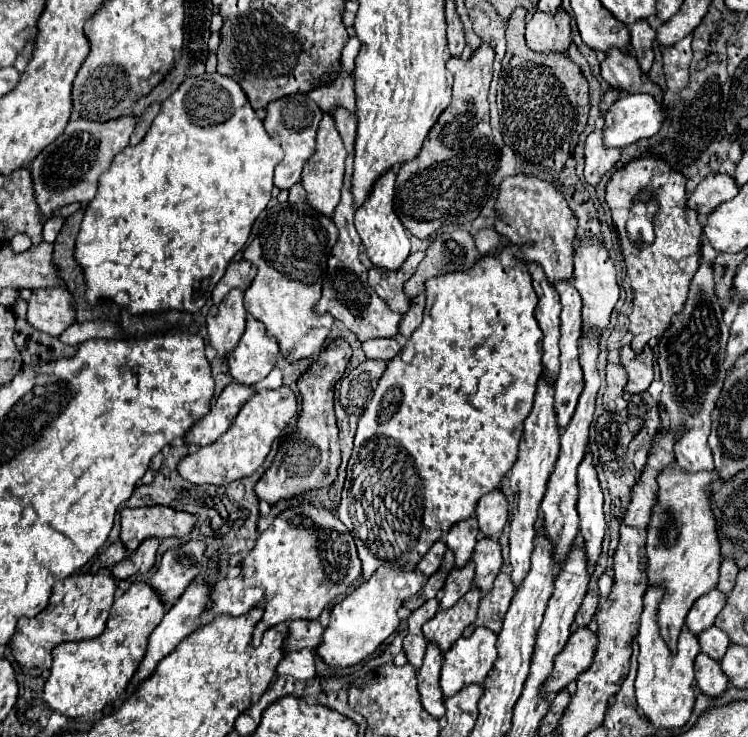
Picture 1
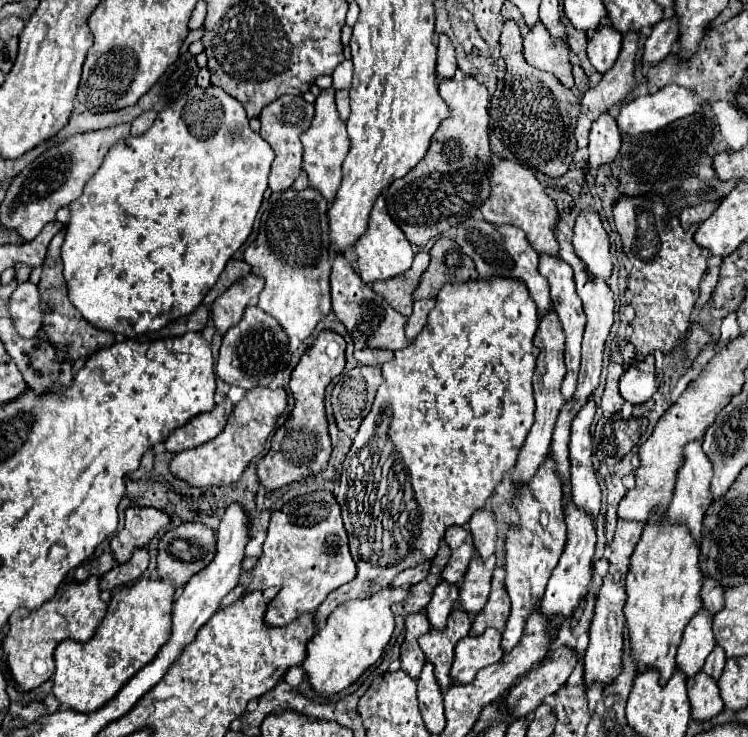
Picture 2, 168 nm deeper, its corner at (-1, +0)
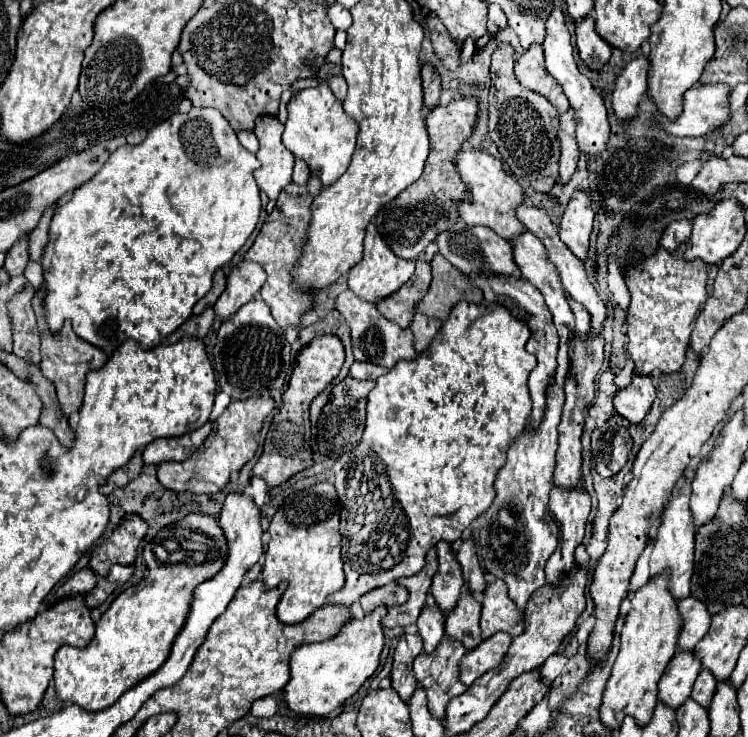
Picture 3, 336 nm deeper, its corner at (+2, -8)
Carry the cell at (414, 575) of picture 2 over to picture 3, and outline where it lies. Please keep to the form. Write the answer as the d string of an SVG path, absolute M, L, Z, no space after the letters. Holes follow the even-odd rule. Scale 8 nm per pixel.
M396 583L368 591L364 597L360 597L360 605L362 611L370 615L364 615L362 619L352 619L348 625L344 625L344 629L340 629L334 639L306 643L294 649L290 655L290 681L284 687L284 703L288 705L288 709L298 715L326 717L346 699L350 699L378 667L378 659L384 647L384 633L380 621L388 613L386 607L402 605L406 597L408 591Z

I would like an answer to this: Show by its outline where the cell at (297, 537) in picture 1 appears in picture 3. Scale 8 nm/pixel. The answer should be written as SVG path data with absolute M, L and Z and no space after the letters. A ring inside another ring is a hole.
M320 481L312 487L306 487L298 493L292 493L284 499L276 515L270 523L270 543L266 549L266 561L262 569L262 579L266 587L276 587L280 581L288 581L288 589L284 591L284 597L278 603L278 619L282 623L300 623L308 615L312 615L320 605L324 605L326 597L338 591L344 585L344 571L342 571L342 559L340 559L340 503L336 489L330 481Z

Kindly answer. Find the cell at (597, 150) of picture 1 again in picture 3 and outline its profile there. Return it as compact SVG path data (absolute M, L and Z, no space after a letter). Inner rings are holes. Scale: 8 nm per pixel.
M554 9L548 23L546 23L546 41L544 41L544 57L546 57L546 69L548 73L560 83L560 87L564 89L564 95L570 101L570 107L574 109L574 117L576 117L576 141L582 153L590 153L590 155L598 155L604 151L604 145L608 143L610 137L610 125L608 125L608 111L604 107L604 101L600 97L600 93L594 89L594 85L590 83L588 77L584 77L578 71L578 65L574 61L572 55L572 45L570 45L570 33L566 29L564 23L564 15L562 11Z

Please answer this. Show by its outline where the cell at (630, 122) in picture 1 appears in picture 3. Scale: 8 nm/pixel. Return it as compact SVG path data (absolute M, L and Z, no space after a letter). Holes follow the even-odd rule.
M726 83L692 87L684 95L684 109L676 121L668 121L662 115L658 115L656 121L676 137L704 137L708 131L720 129L728 123L730 91L732 89Z

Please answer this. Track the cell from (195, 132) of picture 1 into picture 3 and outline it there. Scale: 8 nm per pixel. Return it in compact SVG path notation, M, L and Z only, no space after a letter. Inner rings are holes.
M192 109L190 113L174 113L170 119L162 121L154 129L148 131L148 137L140 145L124 145L112 153L112 157L106 161L106 165L80 189L74 191L72 199L64 203L62 207L56 209L52 223L50 223L50 233L48 233L48 243L42 253L40 265L44 269L44 317L52 333L60 333L64 321L72 323L74 333L80 339L86 339L90 345L112 353L116 347L120 347L126 339L136 339L144 349L152 349L160 345L170 333L174 333L192 313L192 307L196 305L198 299L202 299L210 287L212 287L212 275L216 269L222 265L230 263L234 253L242 249L250 233L254 231L258 217L260 217L260 189L254 181L254 171L260 167L260 161L256 159L254 153L246 151L238 137L236 131L220 117L220 111L216 109Z

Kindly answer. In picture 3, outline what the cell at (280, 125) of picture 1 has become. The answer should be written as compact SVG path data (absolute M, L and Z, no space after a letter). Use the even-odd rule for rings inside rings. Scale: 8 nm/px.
M258 117L256 119L254 135L258 137L258 143L260 143L256 157L262 163L262 167L254 173L254 179L258 183L258 189L264 191L272 201L276 201L276 197L280 195L280 189L284 189L284 185L288 185L292 181L294 155L282 145L282 131L284 131L284 125L276 117Z

